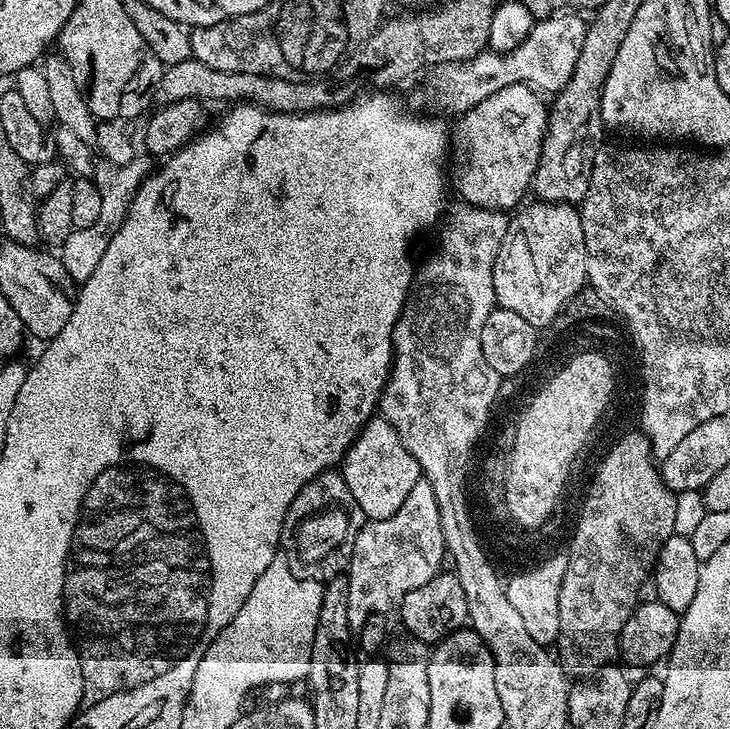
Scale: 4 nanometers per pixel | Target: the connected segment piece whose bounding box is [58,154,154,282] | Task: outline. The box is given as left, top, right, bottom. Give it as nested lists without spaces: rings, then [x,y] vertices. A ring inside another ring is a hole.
[[[138,154],[130,162],[119,165],[114,179],[110,181],[110,186],[102,189],[102,210],[98,214],[98,219],[91,226],[73,228],[69,237],[59,245],[59,258],[73,281],[76,279],[76,282],[83,282],[86,278],[90,278],[90,274],[94,274],[95,268],[98,267],[98,262],[102,262],[102,254],[106,254],[106,246],[110,246],[110,238],[114,238],[114,234],[122,226],[134,194],[148,177],[148,173],[153,171],[154,164],[151,162],[153,163],[147,155]]]

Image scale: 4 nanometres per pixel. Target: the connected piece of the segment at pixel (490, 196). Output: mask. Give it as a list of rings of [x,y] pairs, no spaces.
[[[506,86],[506,90],[490,94],[490,98],[478,102],[478,106],[457,119],[460,121],[456,128],[454,124],[450,144],[457,160],[456,188],[467,203],[477,208],[509,210],[515,209],[525,199],[524,195],[529,195],[548,129],[549,109],[540,99],[541,93],[535,87]]]

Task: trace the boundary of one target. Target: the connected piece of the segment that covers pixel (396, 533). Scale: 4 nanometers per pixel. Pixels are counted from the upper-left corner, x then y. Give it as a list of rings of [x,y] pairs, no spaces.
[[[426,479],[414,482],[406,502],[390,514],[390,518],[368,520],[356,535],[352,556],[346,562],[346,575],[350,582],[350,626],[354,630],[364,625],[371,616],[388,614],[399,609],[402,598],[410,594],[410,590],[418,590],[418,586],[430,582],[441,572],[446,564],[446,549],[442,534],[442,518],[438,516],[438,501],[434,496],[434,486]]]

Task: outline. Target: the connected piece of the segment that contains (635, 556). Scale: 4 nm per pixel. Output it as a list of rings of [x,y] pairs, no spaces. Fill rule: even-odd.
[[[639,430],[635,436],[628,436],[612,452],[607,464],[600,470],[600,477],[592,488],[591,499],[584,509],[580,529],[576,533],[572,565],[568,568],[563,593],[558,595],[558,656],[563,667],[576,678],[590,676],[596,669],[604,668],[619,657],[622,626],[626,626],[630,614],[637,606],[639,587],[653,571],[660,548],[677,531],[677,493],[665,486],[660,470],[653,470],[649,464],[646,440],[647,436]]]

